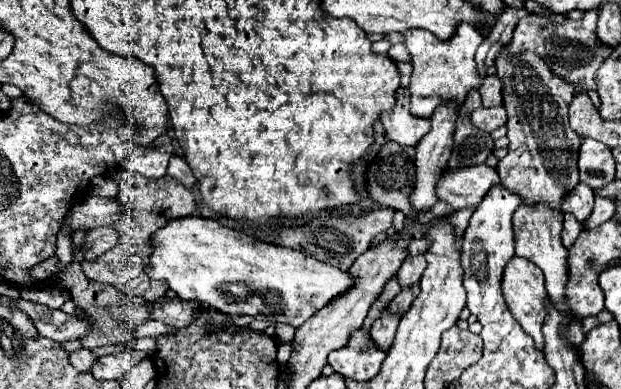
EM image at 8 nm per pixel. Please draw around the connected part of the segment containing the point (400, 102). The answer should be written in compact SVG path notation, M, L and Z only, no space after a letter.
M397 96L393 110L381 120L385 126L387 140L393 140L401 146L415 146L431 128L429 120L415 118L409 112L409 96Z

